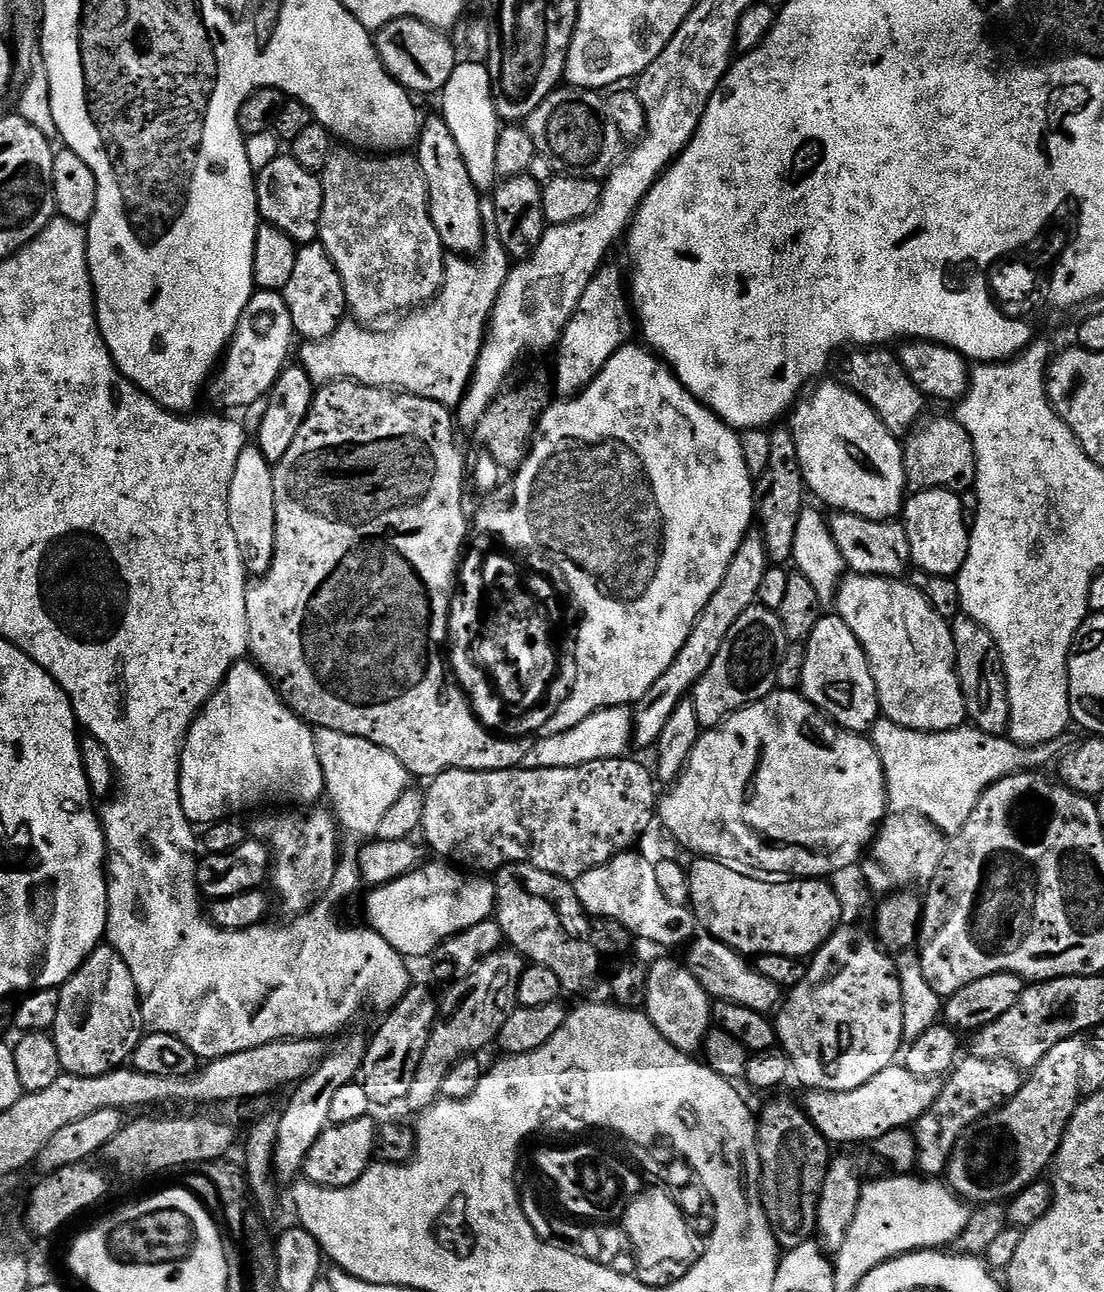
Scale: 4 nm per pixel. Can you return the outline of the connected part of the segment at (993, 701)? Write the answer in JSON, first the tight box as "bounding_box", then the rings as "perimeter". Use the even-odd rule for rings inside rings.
{"bounding_box":[950,614,1008,738],"perimeter":[[[963,614],[951,617],[950,627],[956,651],[956,673],[964,699],[964,715],[971,727],[987,736],[999,738],[1008,727],[1008,686],[1001,665],[994,659],[994,638],[974,618]]]}

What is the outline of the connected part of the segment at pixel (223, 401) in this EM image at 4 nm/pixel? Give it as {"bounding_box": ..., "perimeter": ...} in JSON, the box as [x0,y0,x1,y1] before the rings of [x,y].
{"bounding_box":[206,291,295,408],"perimeter":[[[255,291],[235,328],[221,368],[207,383],[206,396],[208,392],[209,398],[216,405],[228,408],[242,408],[260,398],[262,400],[287,367],[286,360],[295,340],[293,319],[290,318],[283,295],[279,292]]]}

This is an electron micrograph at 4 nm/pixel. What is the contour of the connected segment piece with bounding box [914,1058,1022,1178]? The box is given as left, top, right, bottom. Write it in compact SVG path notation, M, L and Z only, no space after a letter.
M961 1059L943 1081L938 1098L914 1125L916 1137L916 1168L925 1177L940 1178L947 1173L948 1159L958 1138L984 1116L997 1112L1022 1083L1021 1069L1007 1060Z

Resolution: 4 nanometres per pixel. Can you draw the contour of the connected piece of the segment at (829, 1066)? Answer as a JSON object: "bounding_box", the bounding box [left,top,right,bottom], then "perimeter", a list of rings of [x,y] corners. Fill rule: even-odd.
{"bounding_box":[775,926,905,1092],"perimeter":[[[860,926],[837,927],[831,938],[814,953],[813,964],[807,965],[802,982],[791,988],[775,1013],[779,1047],[792,1063],[795,1079],[797,1076],[805,1084],[805,1089],[853,1092],[858,1086],[870,1082],[874,1074],[882,1074],[882,1070],[893,1067],[901,1055],[905,1043],[902,982],[896,973],[895,959],[869,936]]]}

